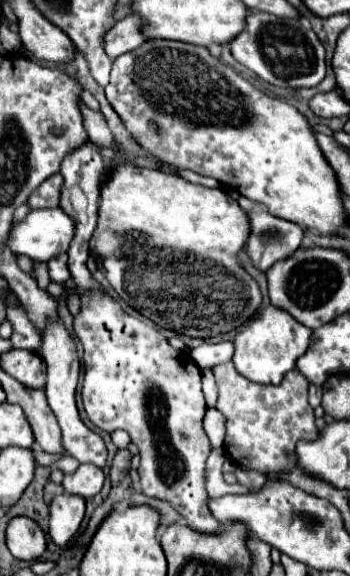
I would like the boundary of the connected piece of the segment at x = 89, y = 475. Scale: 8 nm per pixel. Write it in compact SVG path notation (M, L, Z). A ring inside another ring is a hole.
M81 464L73 474L65 474L63 488L69 494L91 498L103 488L103 482L105 482L105 474L101 468L93 464Z

